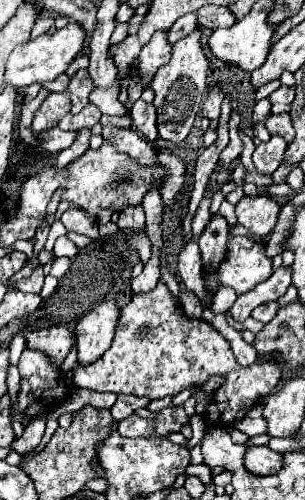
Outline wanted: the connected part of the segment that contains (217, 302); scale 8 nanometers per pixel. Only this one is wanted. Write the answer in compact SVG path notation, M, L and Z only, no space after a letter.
M220 286L216 292L211 311L213 313L225 313L235 302L235 292L232 288Z

